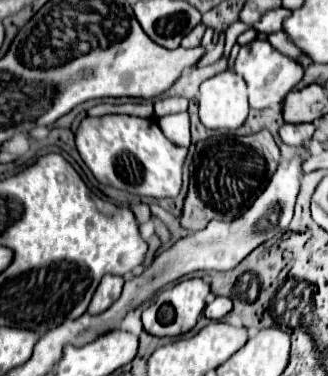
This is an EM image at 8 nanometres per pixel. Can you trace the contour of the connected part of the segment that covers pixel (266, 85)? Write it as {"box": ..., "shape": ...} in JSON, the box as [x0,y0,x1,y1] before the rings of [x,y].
{"box":[233,38,303,110],"shape":[[[255,38],[253,42],[241,46],[233,70],[243,76],[243,80],[247,82],[249,88],[249,106],[253,110],[261,110],[261,108],[269,108],[269,106],[277,106],[285,100],[285,96],[293,90],[293,86],[303,78],[303,68],[289,60],[287,56],[279,54],[267,40],[259,40]]]}

